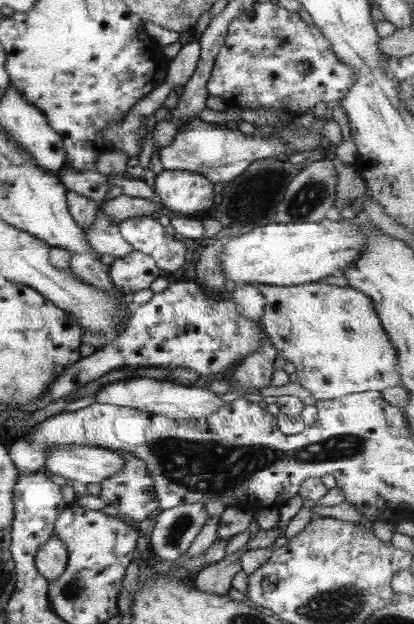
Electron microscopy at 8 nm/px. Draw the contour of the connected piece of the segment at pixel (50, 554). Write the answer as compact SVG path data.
M54 532L36 553L36 568L48 581L60 577L67 567L67 547Z

